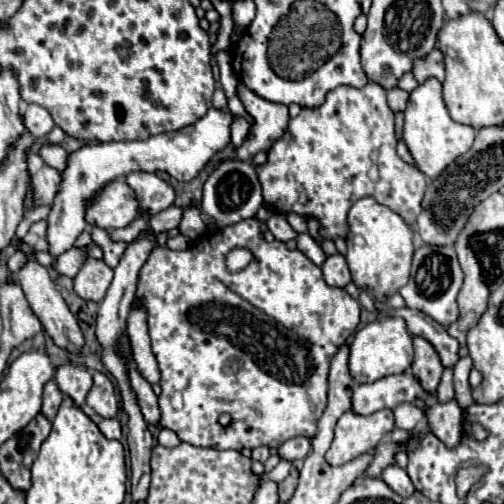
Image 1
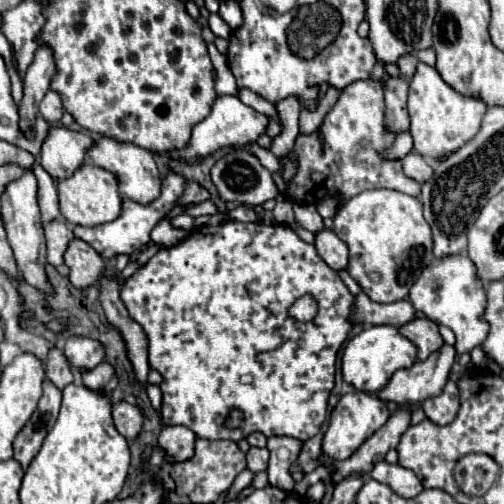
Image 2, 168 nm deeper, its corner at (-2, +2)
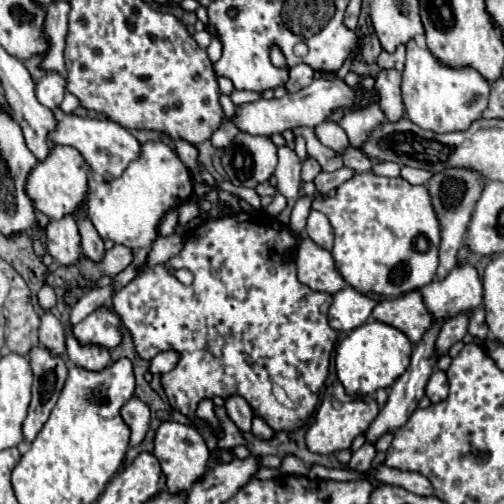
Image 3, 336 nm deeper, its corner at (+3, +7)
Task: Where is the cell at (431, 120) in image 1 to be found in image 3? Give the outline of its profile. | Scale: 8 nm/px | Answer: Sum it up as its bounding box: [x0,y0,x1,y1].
[402,40,490,132]

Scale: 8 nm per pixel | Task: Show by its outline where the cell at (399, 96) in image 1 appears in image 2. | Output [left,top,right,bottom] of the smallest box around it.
[383,77,409,133]

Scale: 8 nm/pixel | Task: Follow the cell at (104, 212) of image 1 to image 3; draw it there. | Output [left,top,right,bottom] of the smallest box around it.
[26,144,90,220]

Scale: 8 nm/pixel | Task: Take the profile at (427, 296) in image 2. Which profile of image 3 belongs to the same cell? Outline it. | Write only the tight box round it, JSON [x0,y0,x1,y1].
[422,262,488,340]

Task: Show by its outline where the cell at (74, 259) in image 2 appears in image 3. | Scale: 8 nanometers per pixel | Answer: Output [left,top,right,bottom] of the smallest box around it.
[44,216,82,266]

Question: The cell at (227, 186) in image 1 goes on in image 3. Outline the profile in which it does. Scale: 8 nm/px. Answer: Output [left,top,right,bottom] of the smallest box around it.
[222,132,278,188]

